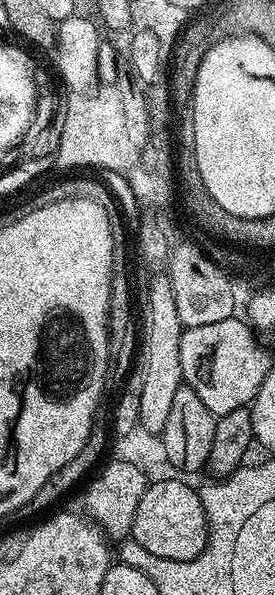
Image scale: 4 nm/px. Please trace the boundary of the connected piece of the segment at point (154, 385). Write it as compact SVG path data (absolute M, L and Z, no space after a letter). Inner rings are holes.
M155 275L151 281L151 286L147 289L147 314L143 317L143 329L141 333L141 349L143 345L143 357L141 365L145 368L145 380L142 383L141 407L139 422L148 429L149 432L162 434L165 422L169 420L169 411L173 404L173 395L177 395L179 389L184 388L183 372L181 371L181 335L184 325L177 315L177 299L173 299L173 287L171 280L166 275Z

